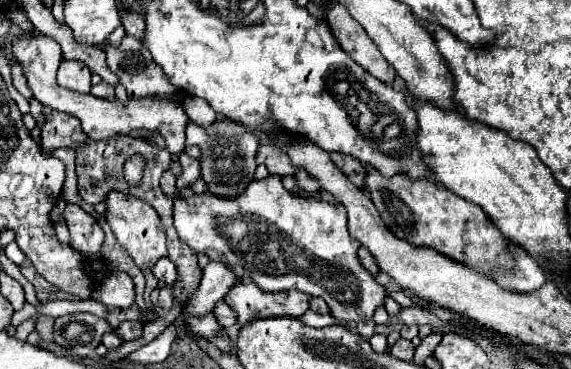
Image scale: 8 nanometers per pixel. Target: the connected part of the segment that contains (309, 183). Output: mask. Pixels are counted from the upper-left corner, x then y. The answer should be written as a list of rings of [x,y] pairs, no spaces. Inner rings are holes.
[[[295,170],[295,180],[297,180],[297,184],[305,190],[305,192],[317,192],[319,190],[319,184],[305,172],[305,170]]]

